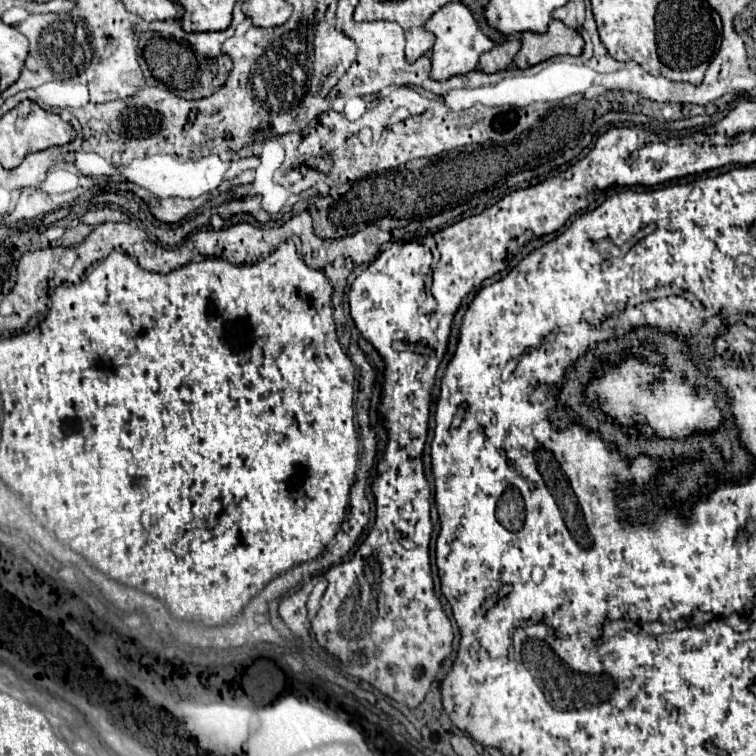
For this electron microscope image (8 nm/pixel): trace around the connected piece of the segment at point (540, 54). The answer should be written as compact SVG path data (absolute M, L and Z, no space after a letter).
M559 20L549 22L549 30L545 34L523 32L521 34L521 50L513 58L517 68L529 68L543 60L549 60L559 54L581 54L583 50L583 36L565 26Z

